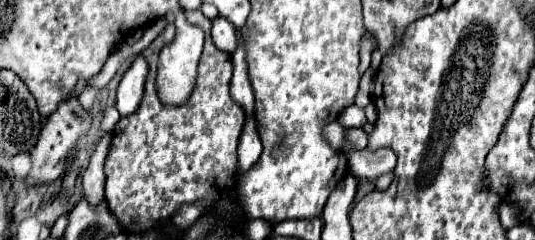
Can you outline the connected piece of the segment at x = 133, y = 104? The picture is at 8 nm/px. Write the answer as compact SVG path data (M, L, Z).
M139 55L133 65L125 71L119 87L117 87L117 111L121 117L127 117L137 111L143 99L143 87L147 79L147 61Z

